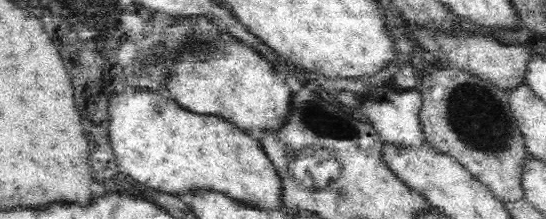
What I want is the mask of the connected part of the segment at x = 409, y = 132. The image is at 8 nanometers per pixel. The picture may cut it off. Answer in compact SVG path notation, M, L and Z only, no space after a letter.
M381 85L377 89L371 89L369 93L361 92L361 111L365 119L375 128L381 136L383 142L391 145L401 145L403 148L417 148L417 145L426 143L422 135L422 125L420 124L422 108L422 95L415 88L399 89L395 91L393 87Z

